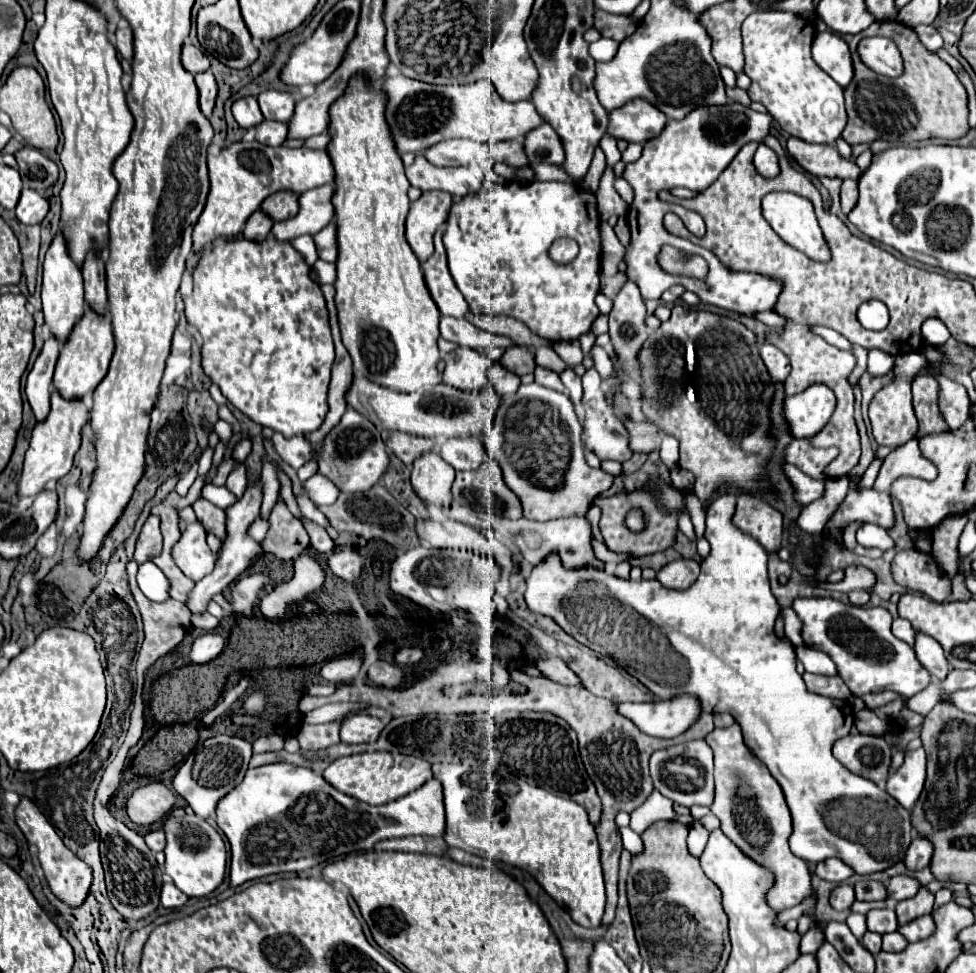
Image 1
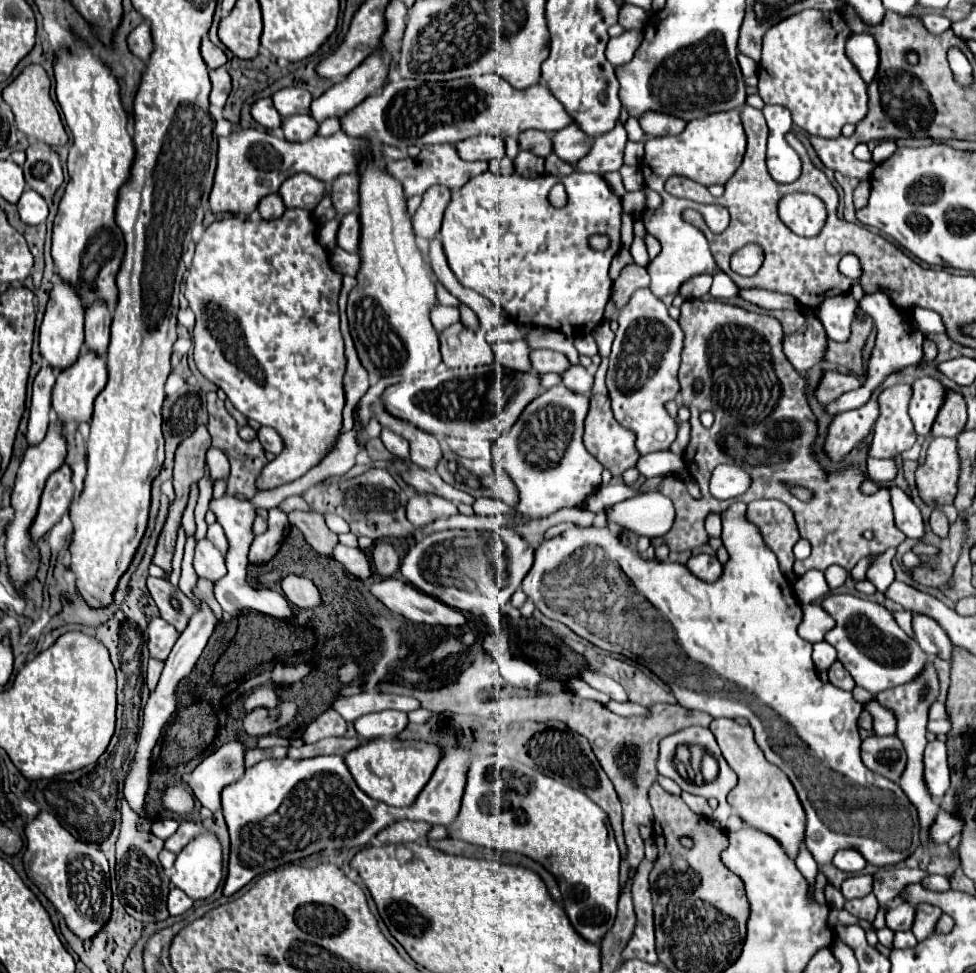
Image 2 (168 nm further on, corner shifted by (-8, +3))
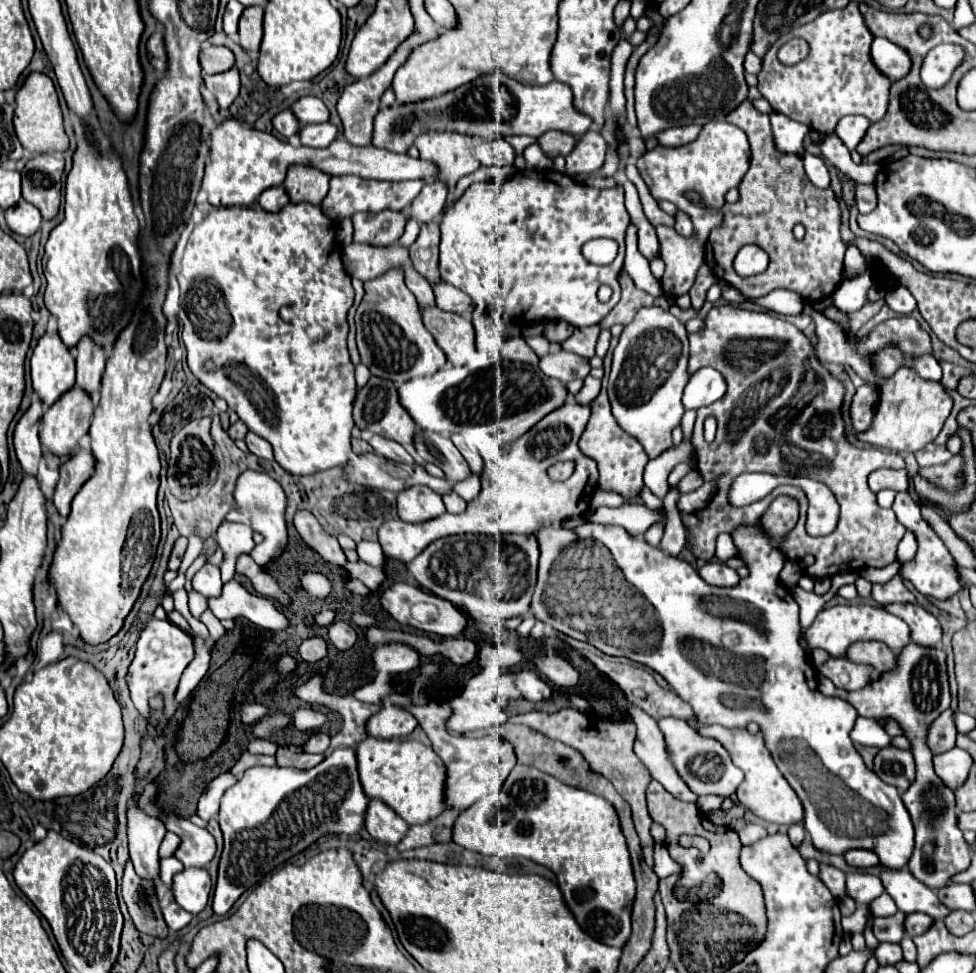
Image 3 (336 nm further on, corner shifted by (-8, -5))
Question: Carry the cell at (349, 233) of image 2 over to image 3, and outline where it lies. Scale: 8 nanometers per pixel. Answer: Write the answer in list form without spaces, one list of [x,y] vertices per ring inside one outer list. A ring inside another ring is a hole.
[[[356,213],[354,223],[354,243],[366,243],[374,247],[392,245],[406,225],[404,213]]]

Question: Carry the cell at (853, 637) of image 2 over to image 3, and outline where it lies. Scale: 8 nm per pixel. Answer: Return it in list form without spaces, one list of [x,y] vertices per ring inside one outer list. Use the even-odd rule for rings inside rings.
[[[856,641],[848,647],[846,659],[852,663],[864,663],[874,669],[874,677],[882,677],[896,669],[898,651],[892,651],[882,641]]]

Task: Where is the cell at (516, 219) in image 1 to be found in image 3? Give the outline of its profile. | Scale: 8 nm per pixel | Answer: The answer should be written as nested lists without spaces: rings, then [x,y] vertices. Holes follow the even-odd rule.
[[[552,169],[518,171],[504,183],[472,183],[464,195],[446,209],[440,223],[440,277],[444,283],[450,283],[470,295],[474,305],[472,324],[477,353],[472,363],[478,363],[476,367],[484,367],[486,361],[496,363],[502,359],[500,348],[507,337],[514,338],[521,334],[520,323],[532,325],[538,321],[566,321],[574,327],[598,325],[620,299],[618,273],[624,263],[624,233],[628,223],[630,215],[624,207],[624,189],[620,185],[614,189],[598,189],[578,183],[572,177]],[[596,237],[610,237],[620,243],[618,257],[606,267],[590,265],[582,257],[582,245]],[[600,285],[612,287],[612,297],[606,303],[602,303],[596,295]],[[506,303],[518,307],[520,323],[510,320],[507,309],[504,309]]]

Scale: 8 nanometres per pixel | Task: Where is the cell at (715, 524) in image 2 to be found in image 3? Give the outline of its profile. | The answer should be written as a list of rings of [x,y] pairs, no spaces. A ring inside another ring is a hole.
[[[720,533],[718,539],[716,539],[716,557],[720,561],[726,561],[726,559],[730,559],[734,555],[736,555],[736,549],[734,549],[734,543],[732,543],[730,535],[728,533]]]

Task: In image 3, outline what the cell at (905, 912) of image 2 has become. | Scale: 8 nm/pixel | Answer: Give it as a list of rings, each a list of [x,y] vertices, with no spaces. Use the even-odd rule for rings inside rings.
[[[910,913],[904,917],[904,931],[910,937],[916,937],[920,933],[924,933],[928,927],[932,925],[932,917],[930,915],[922,915],[922,913]]]

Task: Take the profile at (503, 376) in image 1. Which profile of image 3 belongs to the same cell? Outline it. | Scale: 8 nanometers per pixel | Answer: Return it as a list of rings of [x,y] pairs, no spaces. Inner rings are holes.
[[[514,337],[514,339],[504,341],[504,345],[500,349],[500,357],[508,359],[508,361],[528,363],[528,365],[536,365],[538,363],[538,355],[524,343],[522,337]]]

